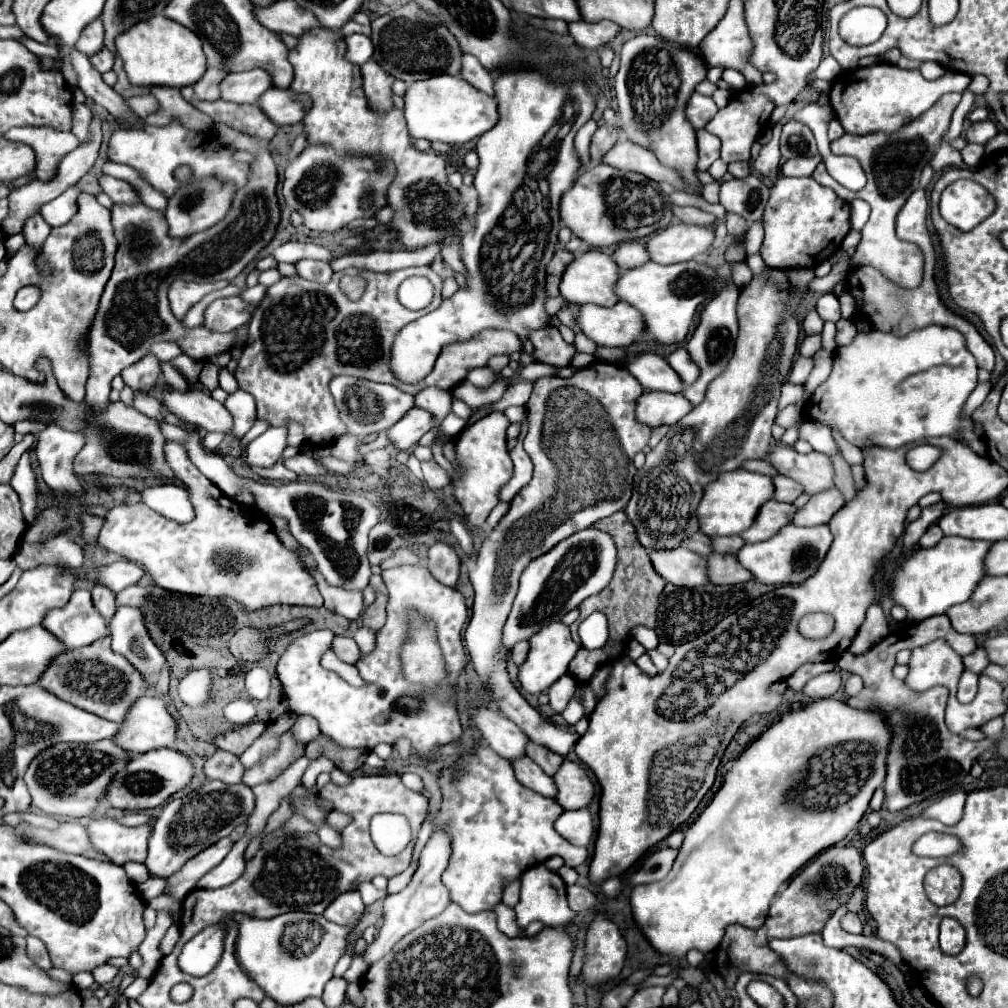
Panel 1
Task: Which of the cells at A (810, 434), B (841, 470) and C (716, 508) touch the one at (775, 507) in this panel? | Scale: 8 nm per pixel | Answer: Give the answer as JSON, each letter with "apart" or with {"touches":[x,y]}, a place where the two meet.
{"A":"apart","B":"apart","C":{"touches":[756,516]}}

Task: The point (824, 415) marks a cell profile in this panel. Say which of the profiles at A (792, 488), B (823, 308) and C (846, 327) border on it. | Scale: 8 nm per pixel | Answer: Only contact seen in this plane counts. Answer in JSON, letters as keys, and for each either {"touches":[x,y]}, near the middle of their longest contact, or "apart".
{"A":"apart","B":"apart","C":{"touches":[849,343]}}

